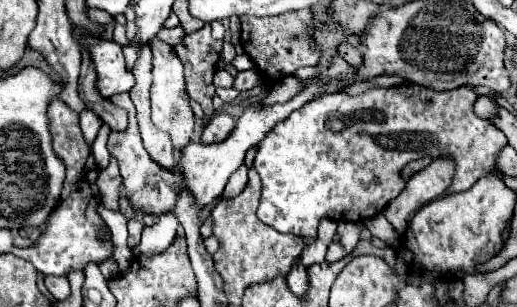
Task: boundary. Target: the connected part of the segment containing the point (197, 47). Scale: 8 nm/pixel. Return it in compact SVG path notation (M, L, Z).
M204 25L202 29L186 35L184 41L174 47L174 51L184 65L186 89L190 99L198 101L204 109L204 115L210 117L214 113L212 77L220 59L222 41L216 41L210 35L210 25Z

